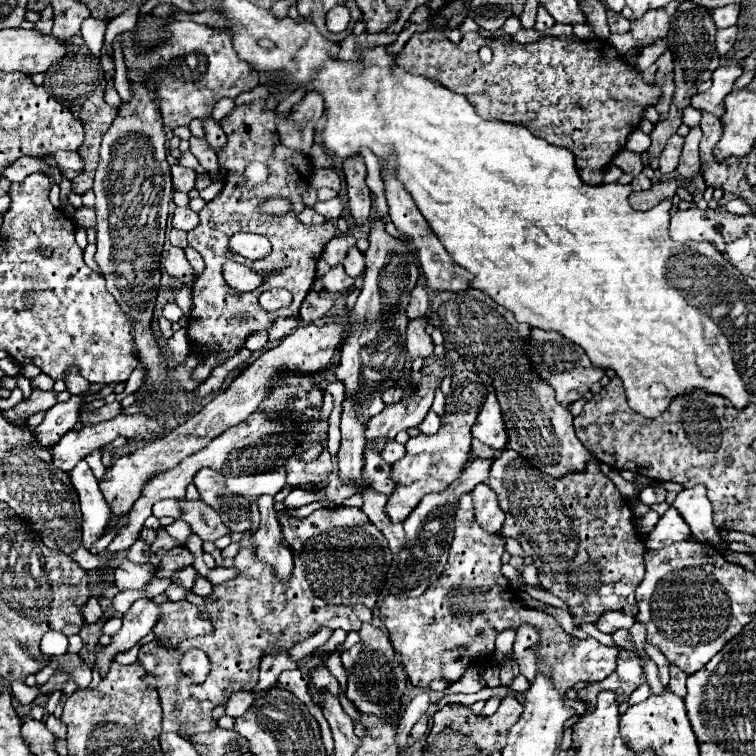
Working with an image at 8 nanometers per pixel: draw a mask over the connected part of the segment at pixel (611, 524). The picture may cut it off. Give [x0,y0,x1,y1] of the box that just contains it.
[486,448,646,628]

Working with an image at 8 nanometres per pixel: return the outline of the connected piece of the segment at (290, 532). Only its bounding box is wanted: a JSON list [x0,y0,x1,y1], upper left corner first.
[138,508,392,734]

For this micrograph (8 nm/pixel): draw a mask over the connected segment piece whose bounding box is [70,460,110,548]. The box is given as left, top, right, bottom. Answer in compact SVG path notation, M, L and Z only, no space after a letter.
M86 460L76 464L76 468L70 472L70 480L78 492L82 508L82 544L84 548L90 548L102 536L110 520L110 508L98 490L98 480L94 478Z

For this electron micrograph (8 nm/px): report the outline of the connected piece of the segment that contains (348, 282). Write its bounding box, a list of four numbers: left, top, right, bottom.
[322,264,354,294]

